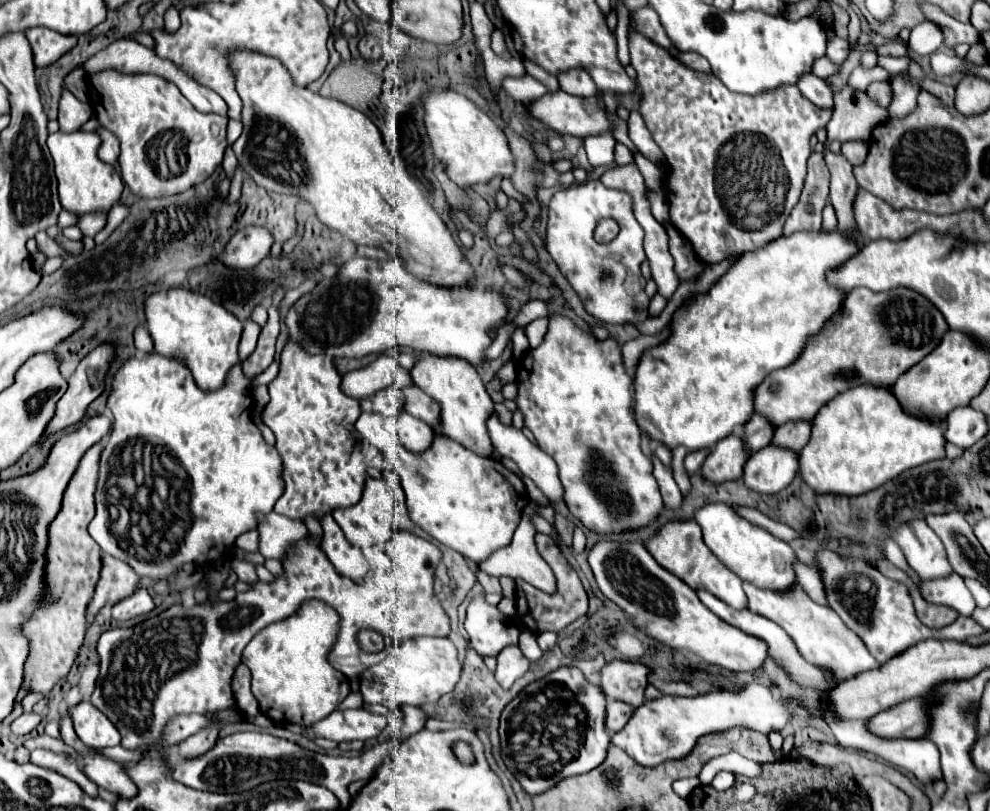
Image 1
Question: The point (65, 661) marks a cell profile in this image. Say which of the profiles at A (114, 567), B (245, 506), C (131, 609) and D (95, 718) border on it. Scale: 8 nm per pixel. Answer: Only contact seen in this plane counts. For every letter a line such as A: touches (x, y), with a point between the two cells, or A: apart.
A: touches (94, 590)
B: touches (89, 523)
C: apart
D: apart

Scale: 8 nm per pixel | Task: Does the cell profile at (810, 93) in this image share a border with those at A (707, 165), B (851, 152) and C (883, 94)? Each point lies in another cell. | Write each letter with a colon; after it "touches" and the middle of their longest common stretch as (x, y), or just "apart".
A: touches (810, 100)
B: apart
C: apart

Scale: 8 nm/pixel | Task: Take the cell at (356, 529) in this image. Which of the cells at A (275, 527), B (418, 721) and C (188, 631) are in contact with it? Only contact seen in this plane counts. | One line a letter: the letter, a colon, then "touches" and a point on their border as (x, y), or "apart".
A: apart
B: apart
C: touches (380, 543)

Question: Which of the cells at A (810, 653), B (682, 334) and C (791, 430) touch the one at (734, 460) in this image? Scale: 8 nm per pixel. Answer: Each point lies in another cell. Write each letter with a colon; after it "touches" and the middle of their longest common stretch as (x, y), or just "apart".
A: apart
B: touches (726, 435)
C: apart

